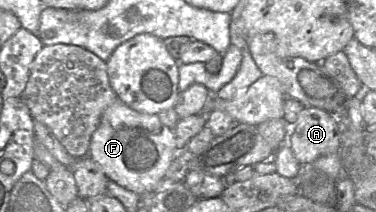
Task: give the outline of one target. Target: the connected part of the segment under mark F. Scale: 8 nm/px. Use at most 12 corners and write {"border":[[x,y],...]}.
{"border":[[117,99],[88,155],[141,195],[177,153],[174,129]]}

